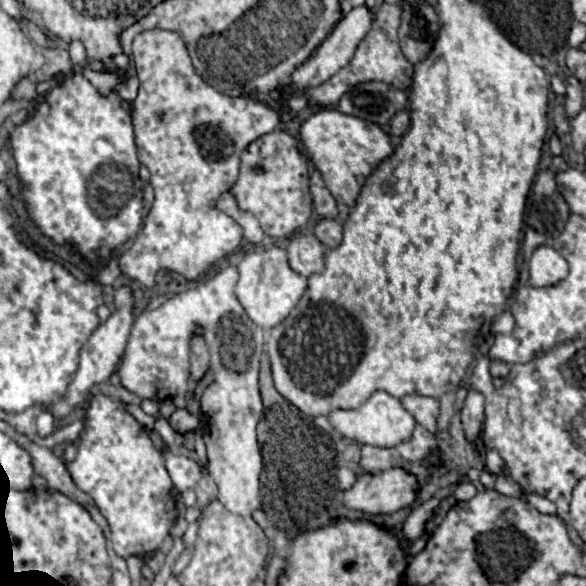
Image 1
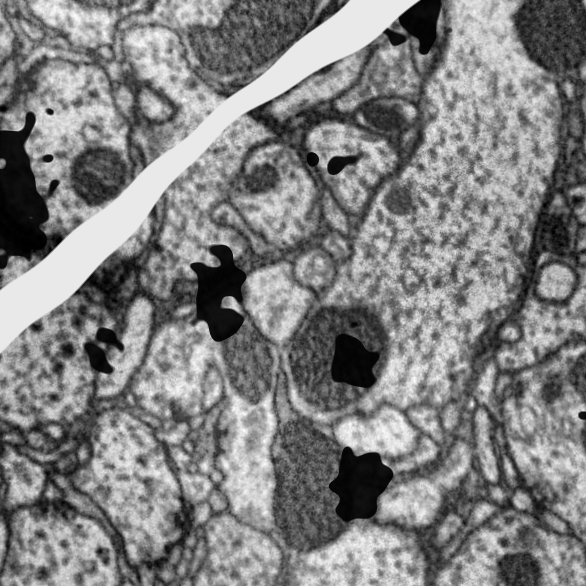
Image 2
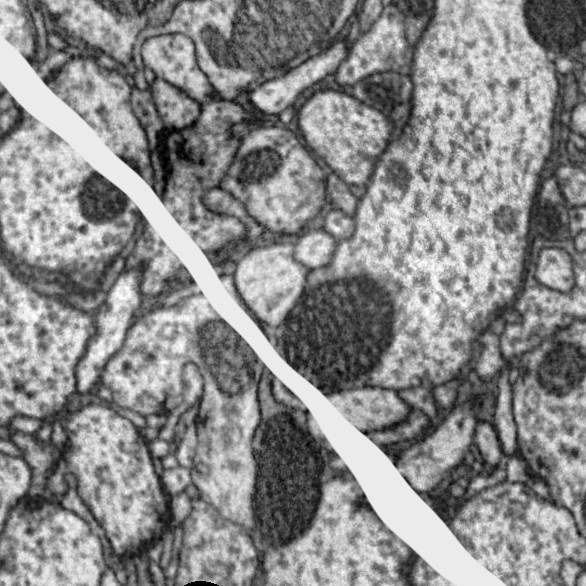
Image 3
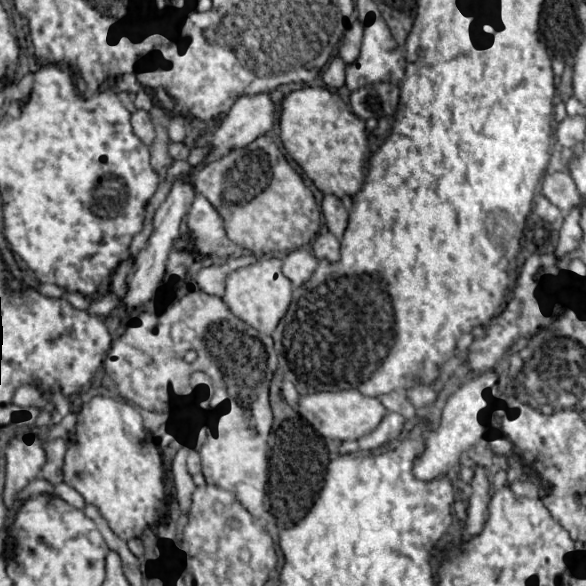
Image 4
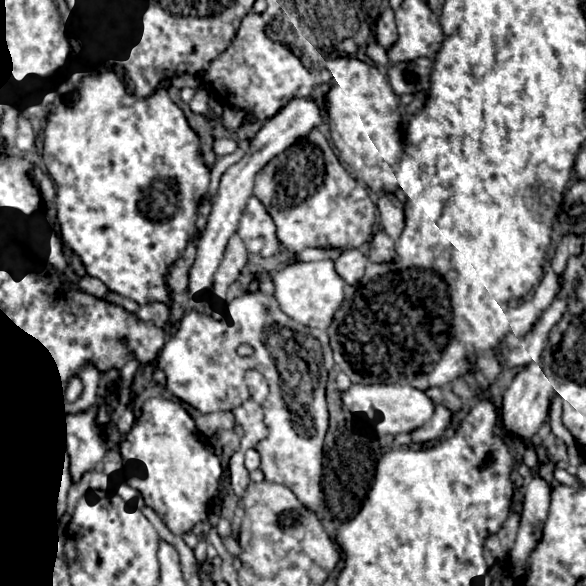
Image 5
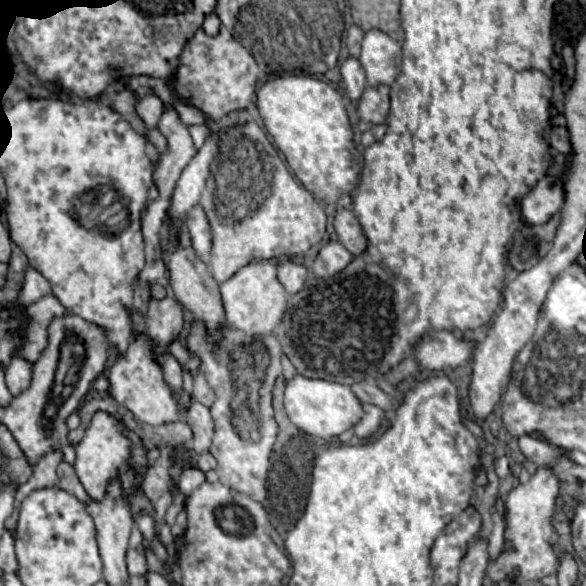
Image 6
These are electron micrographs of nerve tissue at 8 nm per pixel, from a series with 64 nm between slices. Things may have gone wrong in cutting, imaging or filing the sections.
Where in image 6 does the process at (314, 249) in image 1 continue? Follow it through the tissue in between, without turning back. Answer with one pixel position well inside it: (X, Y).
(292, 276)

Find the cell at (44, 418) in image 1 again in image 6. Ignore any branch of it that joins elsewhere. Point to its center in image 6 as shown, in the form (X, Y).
(18, 377)

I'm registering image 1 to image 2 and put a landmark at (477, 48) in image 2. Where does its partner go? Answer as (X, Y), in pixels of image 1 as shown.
(464, 33)

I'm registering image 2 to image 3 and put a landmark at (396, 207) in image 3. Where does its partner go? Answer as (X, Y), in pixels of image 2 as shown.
(393, 232)

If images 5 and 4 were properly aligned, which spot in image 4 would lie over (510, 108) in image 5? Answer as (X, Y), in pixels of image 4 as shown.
(472, 135)

